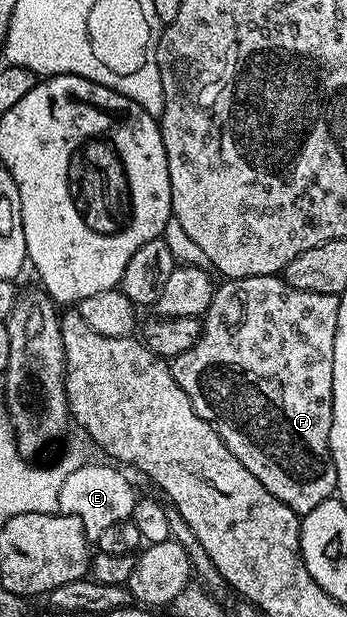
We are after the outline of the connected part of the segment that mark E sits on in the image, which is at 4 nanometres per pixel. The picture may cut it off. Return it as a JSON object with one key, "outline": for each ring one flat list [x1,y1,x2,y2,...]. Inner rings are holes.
{"outline":[[82,465,71,468,58,496,58,509,68,517,78,517,87,538,96,539,112,523,128,521,134,515,136,492,126,482,121,468,110,465],[118,468,118,469,113,469]]}

